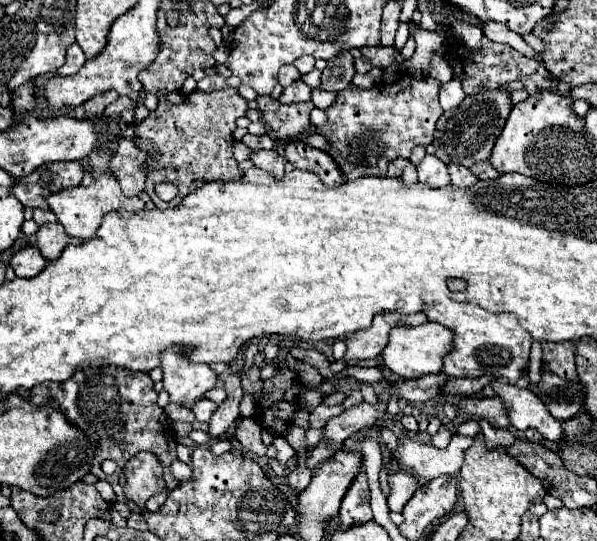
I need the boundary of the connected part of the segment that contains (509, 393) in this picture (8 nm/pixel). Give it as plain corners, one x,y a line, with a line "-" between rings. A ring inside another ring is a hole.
492,380
490,386
494,392
504,398
504,404
508,406
508,414
512,414
512,426
518,430
536,428
540,434
544,434
546,440
558,442
560,440
560,424
550,416
546,406
530,392
522,390
514,384
502,384
498,380

